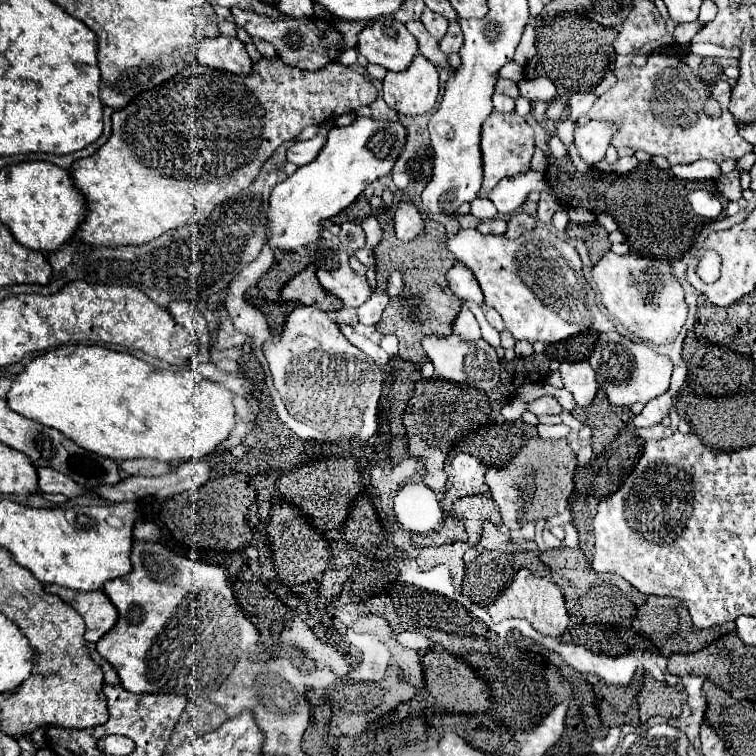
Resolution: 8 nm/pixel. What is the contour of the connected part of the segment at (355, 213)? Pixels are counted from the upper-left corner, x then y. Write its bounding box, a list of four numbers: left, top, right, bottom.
[329,195,373,225]

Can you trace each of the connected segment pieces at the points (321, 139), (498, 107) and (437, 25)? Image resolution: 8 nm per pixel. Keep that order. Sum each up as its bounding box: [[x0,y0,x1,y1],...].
[[287,127,329,167],[493,93,515,113],[421,9,447,41]]

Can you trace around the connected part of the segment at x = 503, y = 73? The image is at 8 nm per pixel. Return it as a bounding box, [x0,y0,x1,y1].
[499,63,523,83]

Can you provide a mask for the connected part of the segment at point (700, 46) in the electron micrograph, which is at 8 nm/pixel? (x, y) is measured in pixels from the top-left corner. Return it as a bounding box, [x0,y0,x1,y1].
[689,43,741,60]

